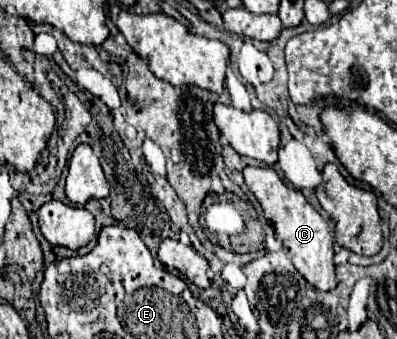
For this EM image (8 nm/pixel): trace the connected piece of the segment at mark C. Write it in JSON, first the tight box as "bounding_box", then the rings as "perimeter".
{"bounding_box":[244,167,336,291],"perimeter":[[[246,167],[244,179],[248,189],[262,205],[266,219],[272,223],[276,231],[276,239],[282,241],[284,251],[292,261],[292,265],[296,267],[296,271],[314,289],[332,291],[336,287],[336,275],[334,275],[334,231],[330,227],[330,221],[326,221],[298,189],[286,185],[272,167]]]}

